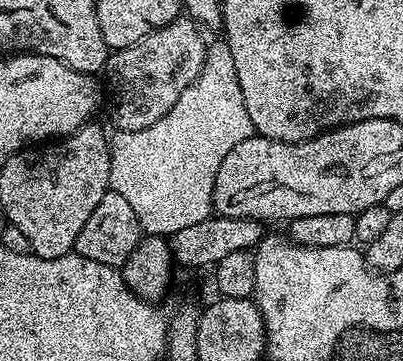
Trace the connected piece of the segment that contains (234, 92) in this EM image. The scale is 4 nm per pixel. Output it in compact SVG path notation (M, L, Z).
M212 42L197 81L177 97L177 105L161 121L153 121L145 129L119 131L111 139L110 190L129 201L144 232L173 237L188 225L212 218L212 204L195 203L195 195L210 196L214 192L217 169L221 169L221 161L225 161L229 149L254 134L245 97L241 97L233 53L229 53L227 42Z

